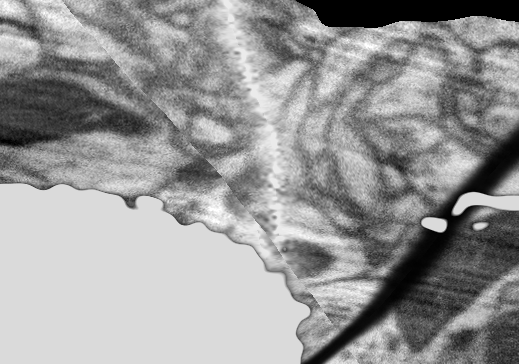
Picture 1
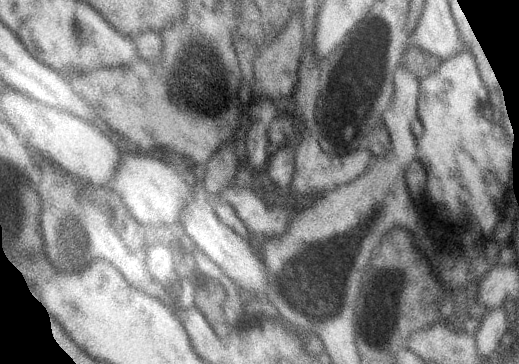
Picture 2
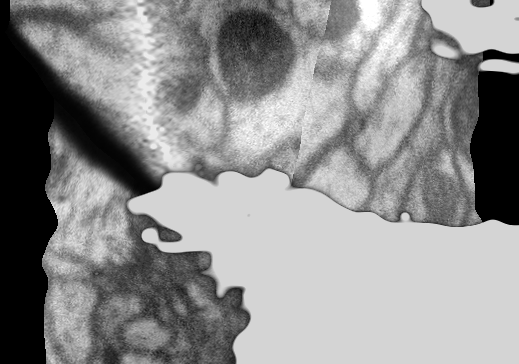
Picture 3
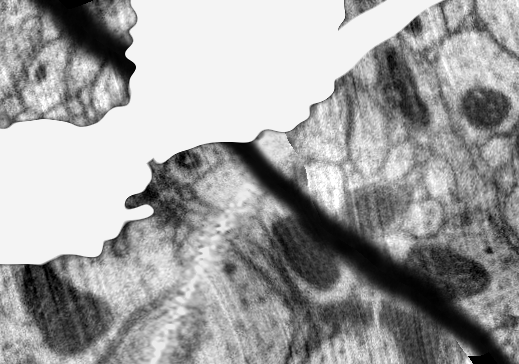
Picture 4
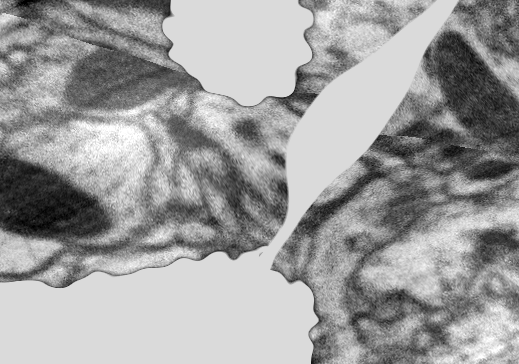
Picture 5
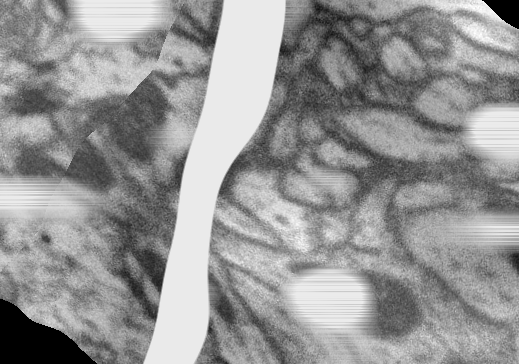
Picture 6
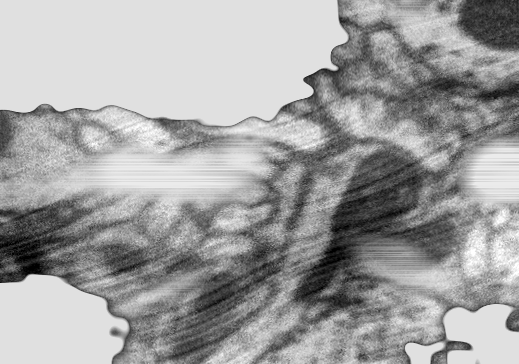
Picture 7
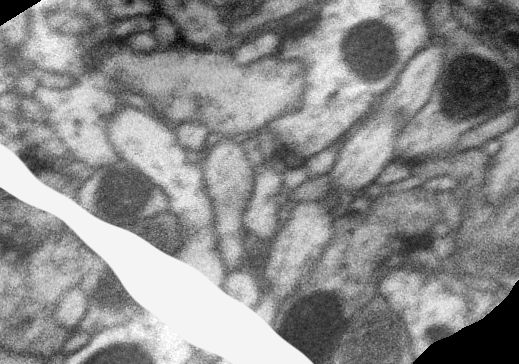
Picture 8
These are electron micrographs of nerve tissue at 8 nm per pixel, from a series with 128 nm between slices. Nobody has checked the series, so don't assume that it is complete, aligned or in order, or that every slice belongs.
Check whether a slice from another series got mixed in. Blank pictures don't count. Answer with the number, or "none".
4

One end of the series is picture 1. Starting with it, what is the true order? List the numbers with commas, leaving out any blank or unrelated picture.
1, 5, 6, 7, 2, 3, 8

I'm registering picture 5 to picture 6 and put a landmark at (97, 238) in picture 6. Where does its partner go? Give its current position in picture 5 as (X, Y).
(334, 49)

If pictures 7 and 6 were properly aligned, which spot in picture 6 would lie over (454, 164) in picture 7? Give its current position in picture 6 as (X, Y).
(62, 88)

